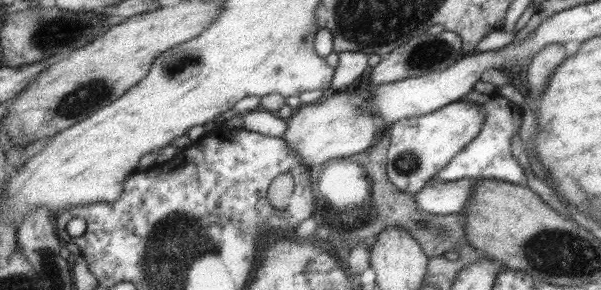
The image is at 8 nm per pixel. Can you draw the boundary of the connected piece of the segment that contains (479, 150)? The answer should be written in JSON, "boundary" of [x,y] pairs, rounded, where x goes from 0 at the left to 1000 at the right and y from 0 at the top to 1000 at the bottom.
{"boundary":[[[819,324],[810,352],[799,359],[805,410],[797,455],[752,538],[737,583],[725,593],[725,614],[735,624],[764,617],[827,617],[845,631],[860,631],[874,614],[867,576],[850,541],[847,510],[849,469],[864,445],[869,369],[849,352],[832,324]]]}

